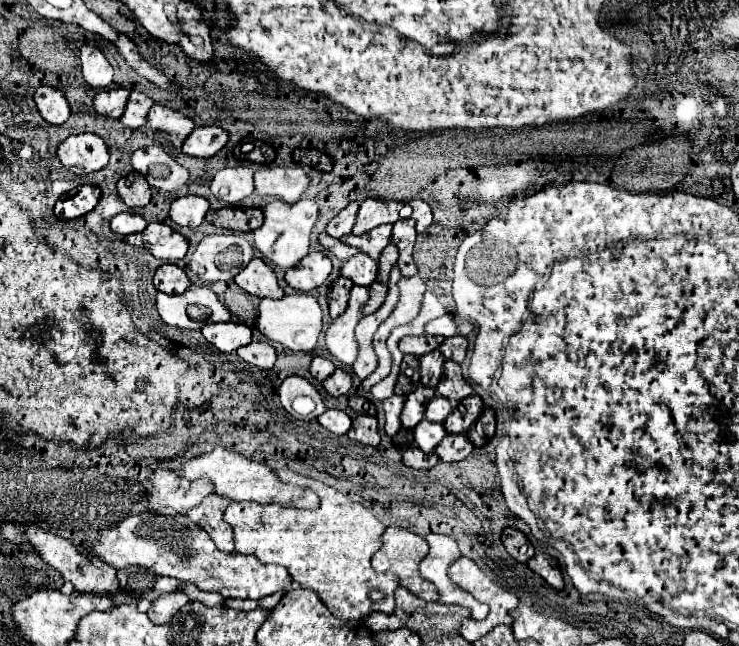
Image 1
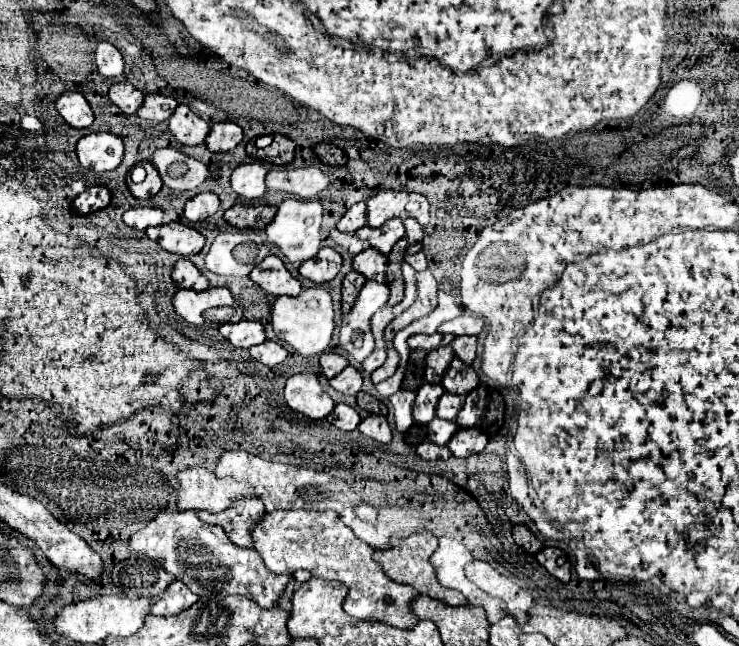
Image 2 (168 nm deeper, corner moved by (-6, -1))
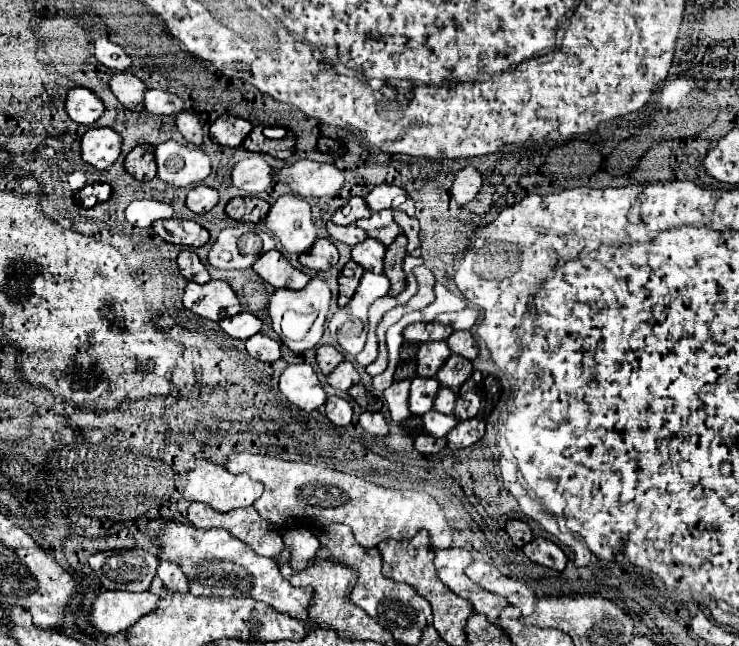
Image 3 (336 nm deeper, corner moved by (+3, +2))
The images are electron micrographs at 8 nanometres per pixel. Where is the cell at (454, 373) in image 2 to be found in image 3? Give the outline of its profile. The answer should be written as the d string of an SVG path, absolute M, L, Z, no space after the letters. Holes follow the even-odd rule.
M450 355L448 361L442 365L442 369L438 371L436 379L440 381L440 385L450 387L450 389L458 389L468 377L472 375L472 363L460 355Z

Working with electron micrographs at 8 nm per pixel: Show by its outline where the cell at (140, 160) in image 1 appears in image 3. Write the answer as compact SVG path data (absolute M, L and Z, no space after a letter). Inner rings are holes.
M166 141L156 145L156 165L158 177L164 183L186 187L202 183L210 173L210 159L204 151L180 145L176 141Z

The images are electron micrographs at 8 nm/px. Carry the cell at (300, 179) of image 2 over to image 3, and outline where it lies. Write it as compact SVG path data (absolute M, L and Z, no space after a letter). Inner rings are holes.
M296 161L276 171L276 179L286 183L294 195L300 197L324 197L340 191L344 175L338 167L316 163L316 161Z

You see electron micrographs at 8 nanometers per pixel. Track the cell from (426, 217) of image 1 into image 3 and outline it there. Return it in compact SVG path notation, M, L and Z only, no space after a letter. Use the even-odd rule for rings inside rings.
M378 185L374 187L366 197L366 205L370 211L382 211L382 209L400 209L414 217L414 201L412 197L396 185Z

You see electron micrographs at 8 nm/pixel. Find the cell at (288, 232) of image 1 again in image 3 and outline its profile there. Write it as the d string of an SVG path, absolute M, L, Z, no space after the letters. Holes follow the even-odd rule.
M296 195L278 197L272 203L264 225L278 237L290 255L308 251L316 241L316 227L312 223L310 205L306 199Z

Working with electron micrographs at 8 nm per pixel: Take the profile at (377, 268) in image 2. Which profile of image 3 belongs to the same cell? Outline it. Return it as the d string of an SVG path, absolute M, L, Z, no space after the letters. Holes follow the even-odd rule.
M366 239L366 241L362 241L362 243L352 247L352 261L362 265L366 271L382 273L384 251L386 251L386 247L380 241Z

